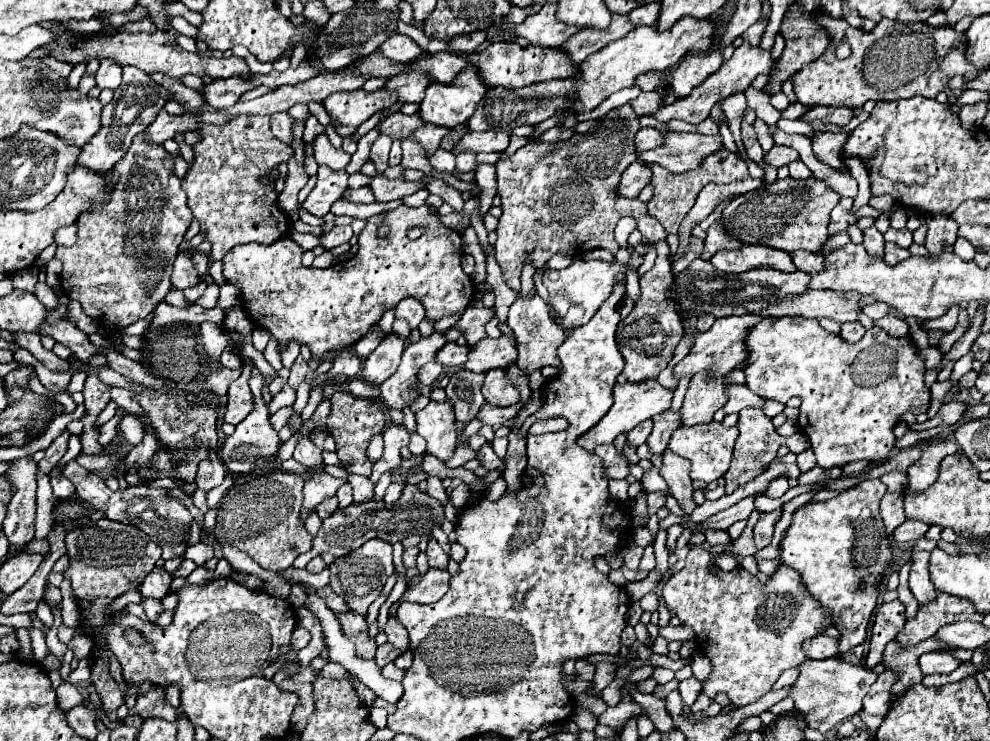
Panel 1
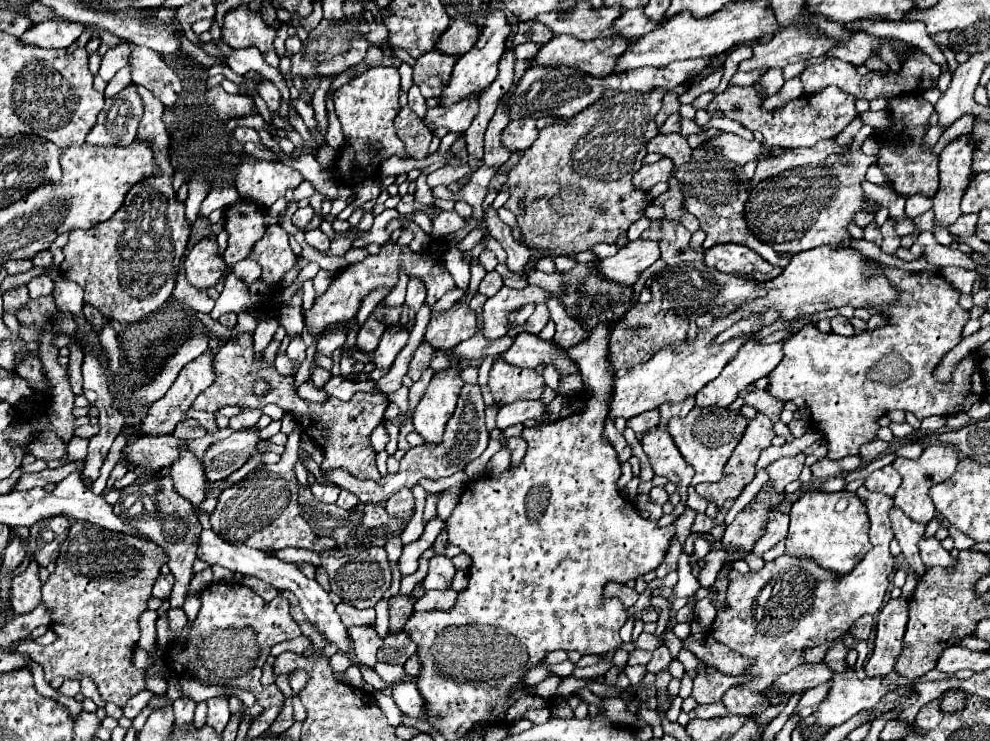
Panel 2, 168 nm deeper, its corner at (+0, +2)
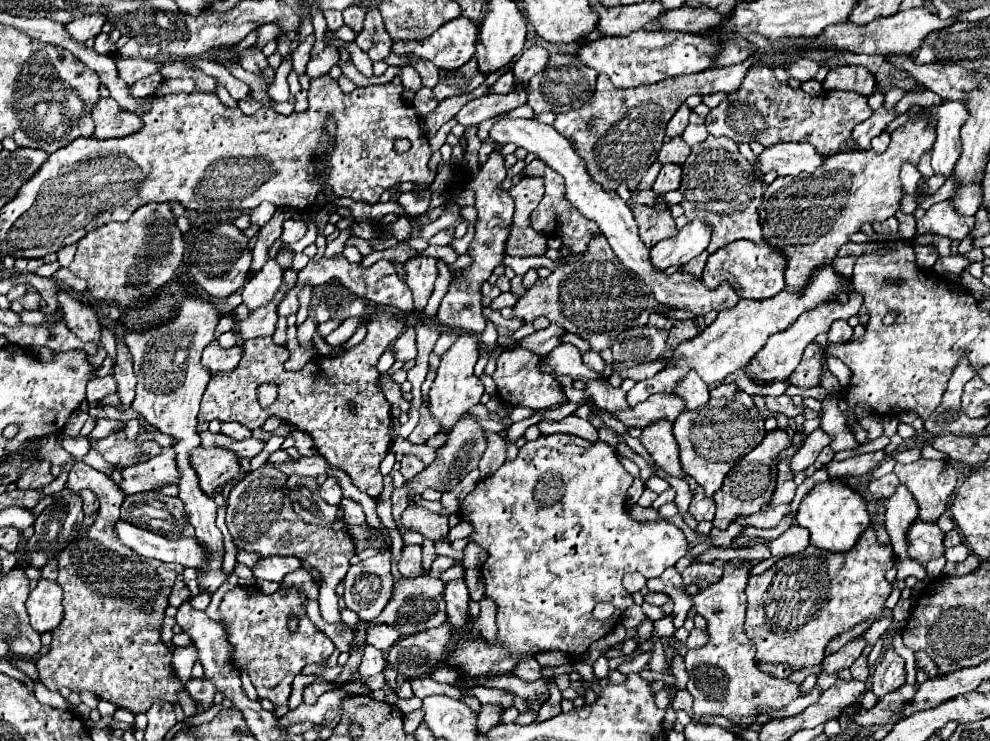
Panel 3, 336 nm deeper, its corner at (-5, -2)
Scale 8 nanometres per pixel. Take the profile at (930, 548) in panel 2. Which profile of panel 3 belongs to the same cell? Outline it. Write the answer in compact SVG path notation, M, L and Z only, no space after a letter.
M916 519L916 523L912 523L906 535L908 557L926 565L928 561L944 553L942 539L944 539L944 533L936 523L922 523L922 519Z

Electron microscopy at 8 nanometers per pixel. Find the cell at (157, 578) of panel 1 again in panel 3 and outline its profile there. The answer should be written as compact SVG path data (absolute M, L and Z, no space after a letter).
M184 581L176 583L176 585L172 587L170 605L174 605L174 607L180 607L180 605L182 605L182 603L186 603L188 599L190 599L190 589L188 589L188 585L186 585Z

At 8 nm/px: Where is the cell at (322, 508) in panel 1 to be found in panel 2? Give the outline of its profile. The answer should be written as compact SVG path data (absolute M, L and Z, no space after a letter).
M313 483L311 485L311 493L315 495L317 501L323 501L323 503L335 503L337 497L339 497L339 487L335 487L333 483L329 485L319 485L319 483Z

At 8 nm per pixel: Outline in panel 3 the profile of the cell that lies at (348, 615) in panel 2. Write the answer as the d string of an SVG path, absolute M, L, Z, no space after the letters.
M376 625L376 627L368 627L368 643L374 645L378 651L388 651L392 647L392 643L400 641L400 633L390 627L390 625Z

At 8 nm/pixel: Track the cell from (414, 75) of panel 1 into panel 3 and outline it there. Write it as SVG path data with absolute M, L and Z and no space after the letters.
M472 57L466 65L462 65L456 71L440 71L440 81L438 85L432 89L434 97L436 95L444 95L444 97L436 97L438 101L452 97L452 95L460 95L460 93L470 93L476 87L480 87L484 83L486 75L480 75L476 57Z

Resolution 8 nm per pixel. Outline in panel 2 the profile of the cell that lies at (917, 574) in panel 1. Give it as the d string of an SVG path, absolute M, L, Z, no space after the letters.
M893 509L891 511L891 525L895 531L895 537L901 545L901 551L909 563L909 567L913 569L915 575L923 575L925 573L925 565L919 559L919 539L925 533L925 525L919 525L915 521L911 521L907 515L903 515L903 511Z

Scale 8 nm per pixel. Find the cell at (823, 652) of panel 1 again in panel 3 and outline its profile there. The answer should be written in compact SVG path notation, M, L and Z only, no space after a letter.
M864 655L858 657L858 659L854 661L854 665L850 667L850 671L852 671L852 677L854 677L854 679L858 679L858 681L868 681L868 677L870 677L868 659L866 659Z

